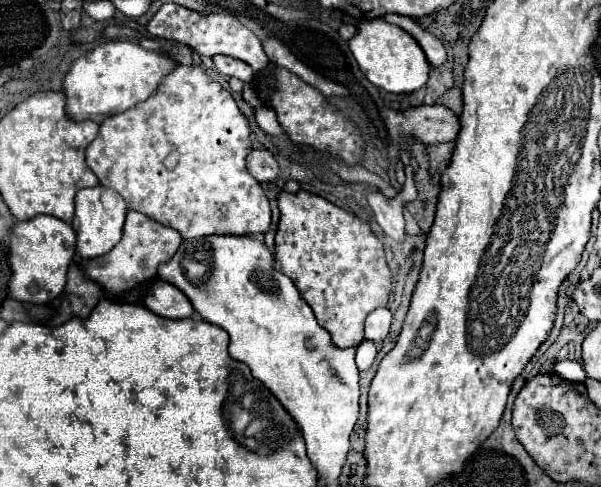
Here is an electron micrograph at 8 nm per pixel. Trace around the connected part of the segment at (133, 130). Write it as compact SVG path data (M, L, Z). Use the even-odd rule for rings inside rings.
M177 66L177 70L161 82L161 86L153 94L153 98L129 108L127 112L121 112L117 116L109 116L109 118L105 118L105 122L101 122L97 138L87 146L87 164L95 172L95 176L99 178L99 184L103 188L111 188L123 196L123 200L127 202L127 208L143 212L143 214L151 216L153 220L161 222L163 226L175 228L183 238L199 238L199 236L209 236L209 234L233 234L233 236L265 234L271 224L271 206L269 206L269 198L265 196L263 186L249 174L249 170L245 166L245 158L253 150L249 136L251 136L249 120L239 110L235 98L219 82L215 82L199 66Z

